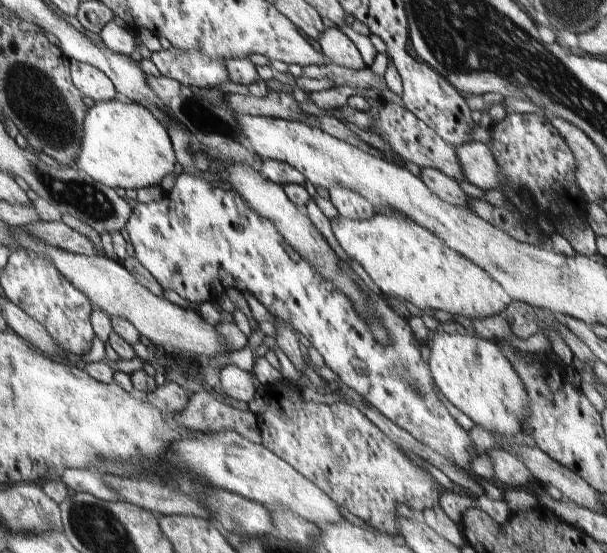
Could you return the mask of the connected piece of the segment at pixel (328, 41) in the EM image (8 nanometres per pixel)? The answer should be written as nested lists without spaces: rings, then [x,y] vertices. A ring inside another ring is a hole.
[[[323,27],[321,33],[315,37],[315,41],[321,47],[321,53],[325,59],[329,59],[333,65],[345,67],[345,69],[363,69],[363,61],[353,47],[353,43],[343,35],[337,27]]]

